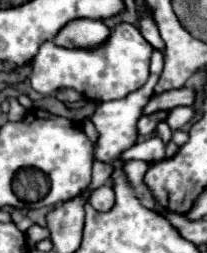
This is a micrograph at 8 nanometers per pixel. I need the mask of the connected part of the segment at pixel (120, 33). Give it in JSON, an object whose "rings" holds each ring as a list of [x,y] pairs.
{"rings":[[[119,22],[111,28],[109,38],[95,48],[59,48],[53,42],[45,42],[39,48],[39,54],[31,60],[33,72],[29,82],[33,90],[45,96],[51,96],[61,88],[73,88],[91,102],[117,100],[139,90],[147,82],[151,52],[151,44],[143,40],[137,26]]]}

